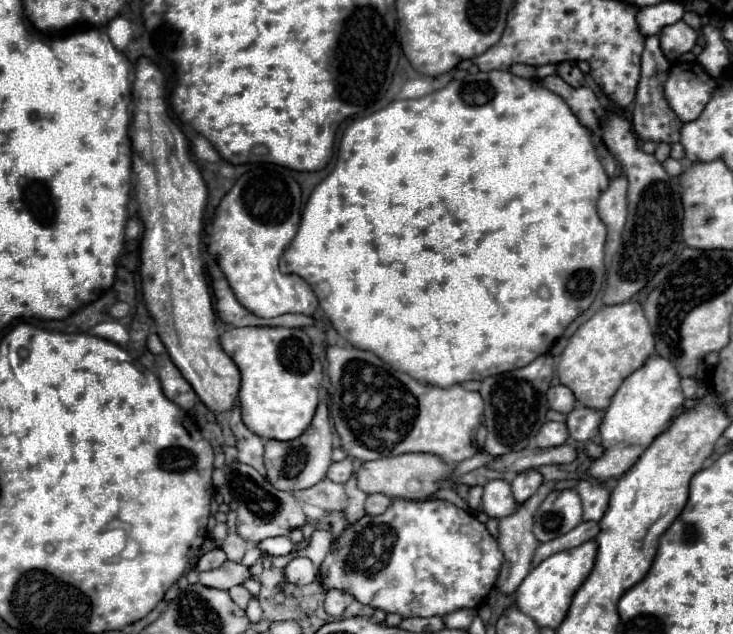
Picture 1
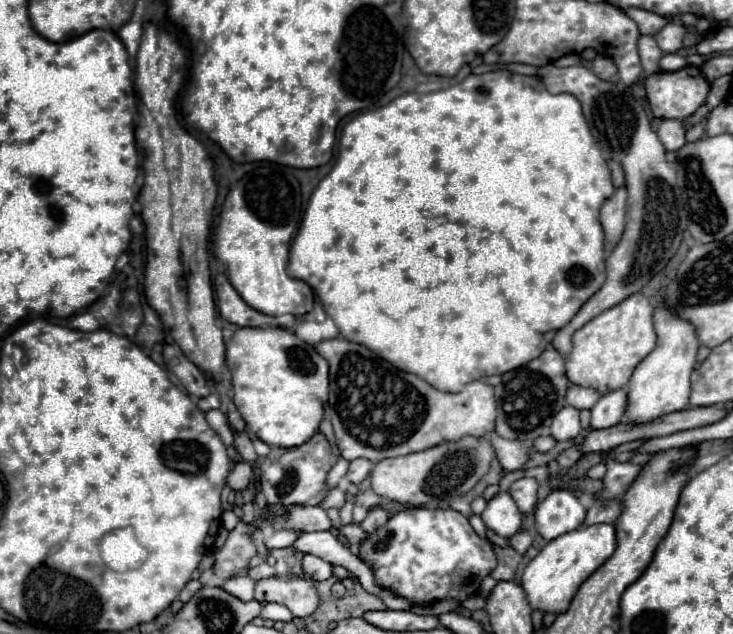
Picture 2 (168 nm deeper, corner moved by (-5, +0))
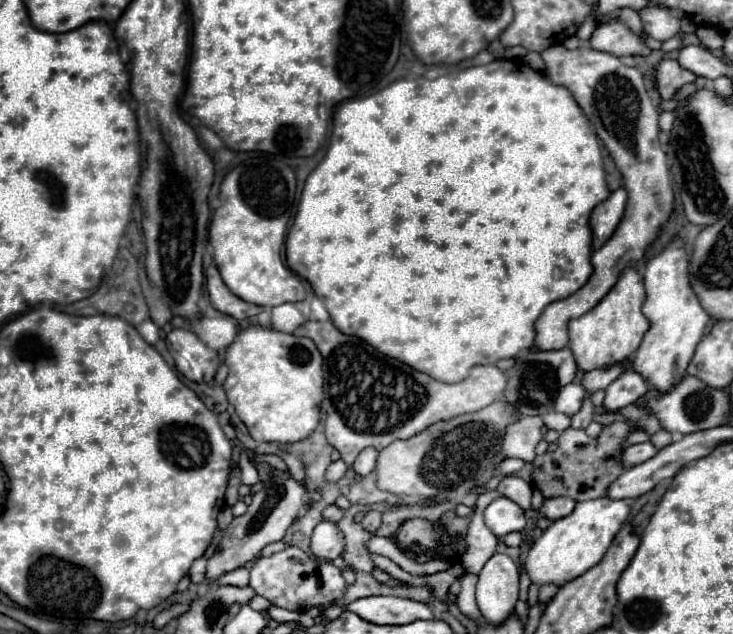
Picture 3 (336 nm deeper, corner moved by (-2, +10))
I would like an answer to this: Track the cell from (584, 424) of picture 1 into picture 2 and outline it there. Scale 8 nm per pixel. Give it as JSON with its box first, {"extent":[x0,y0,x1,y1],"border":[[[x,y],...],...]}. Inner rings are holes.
{"extent":[590,389,626,429],"border":[[[626,389],[612,391],[608,395],[602,395],[600,401],[590,409],[590,427],[592,429],[606,429],[614,427],[622,421],[626,409]]]}

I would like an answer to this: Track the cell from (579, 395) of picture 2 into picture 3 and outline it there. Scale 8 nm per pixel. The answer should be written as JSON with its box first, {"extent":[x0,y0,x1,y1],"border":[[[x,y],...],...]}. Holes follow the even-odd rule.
{"extent":[581,361,625,393],"border":[[[625,361],[615,363],[611,367],[593,369],[581,377],[581,385],[587,389],[587,393],[595,393],[599,389],[607,389],[609,383],[613,383],[621,373],[625,371]]]}

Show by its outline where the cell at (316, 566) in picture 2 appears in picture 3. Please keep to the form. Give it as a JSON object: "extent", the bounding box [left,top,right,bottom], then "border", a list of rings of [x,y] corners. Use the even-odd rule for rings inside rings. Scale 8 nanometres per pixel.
{"extent":[311,521,345,561],"border":[[[321,521],[311,535],[311,551],[323,561],[333,561],[343,553],[345,539],[339,527],[331,521]]]}

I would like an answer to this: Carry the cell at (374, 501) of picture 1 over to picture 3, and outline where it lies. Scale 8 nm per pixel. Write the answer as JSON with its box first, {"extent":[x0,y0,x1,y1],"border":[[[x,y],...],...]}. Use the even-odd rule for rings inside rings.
{"extent":[361,511,381,535],"border":[[[367,511],[365,517],[363,517],[363,521],[361,521],[361,527],[365,531],[369,531],[371,535],[375,535],[375,531],[379,529],[379,525],[381,525],[381,513],[379,511]]]}

